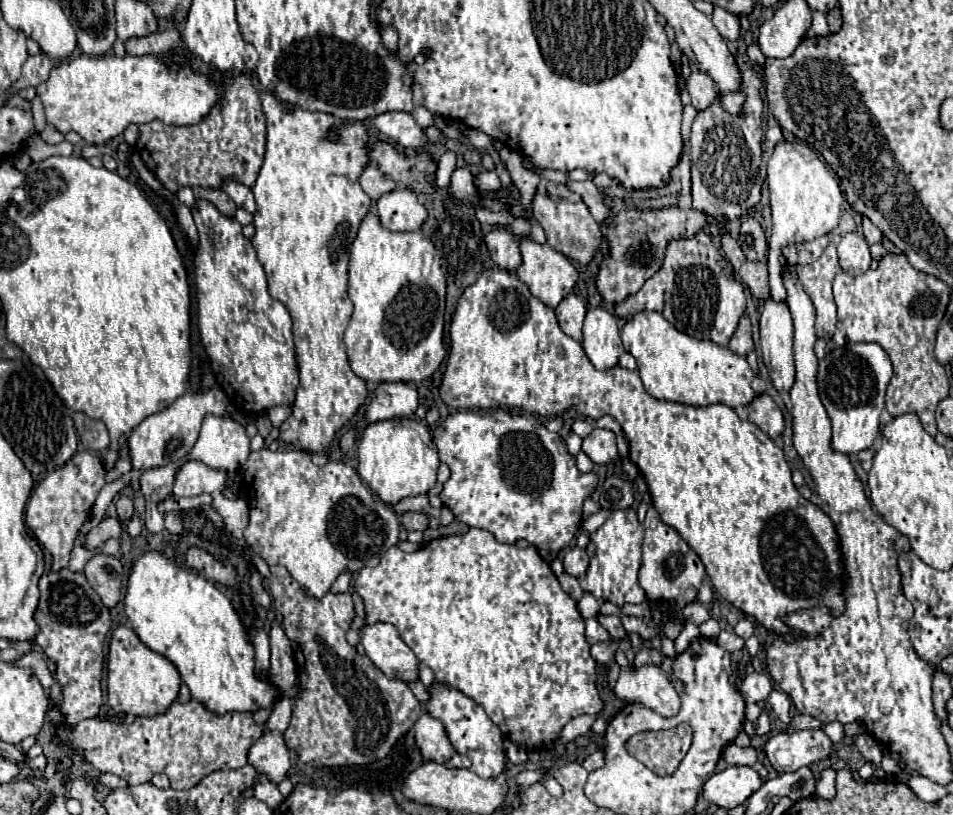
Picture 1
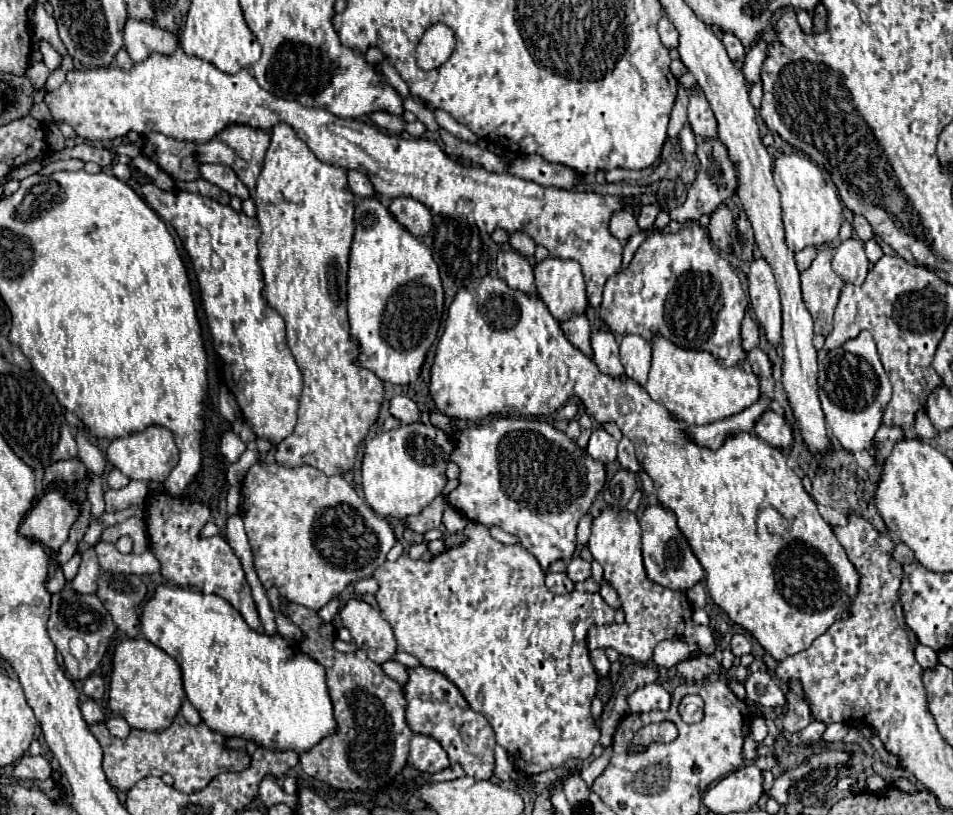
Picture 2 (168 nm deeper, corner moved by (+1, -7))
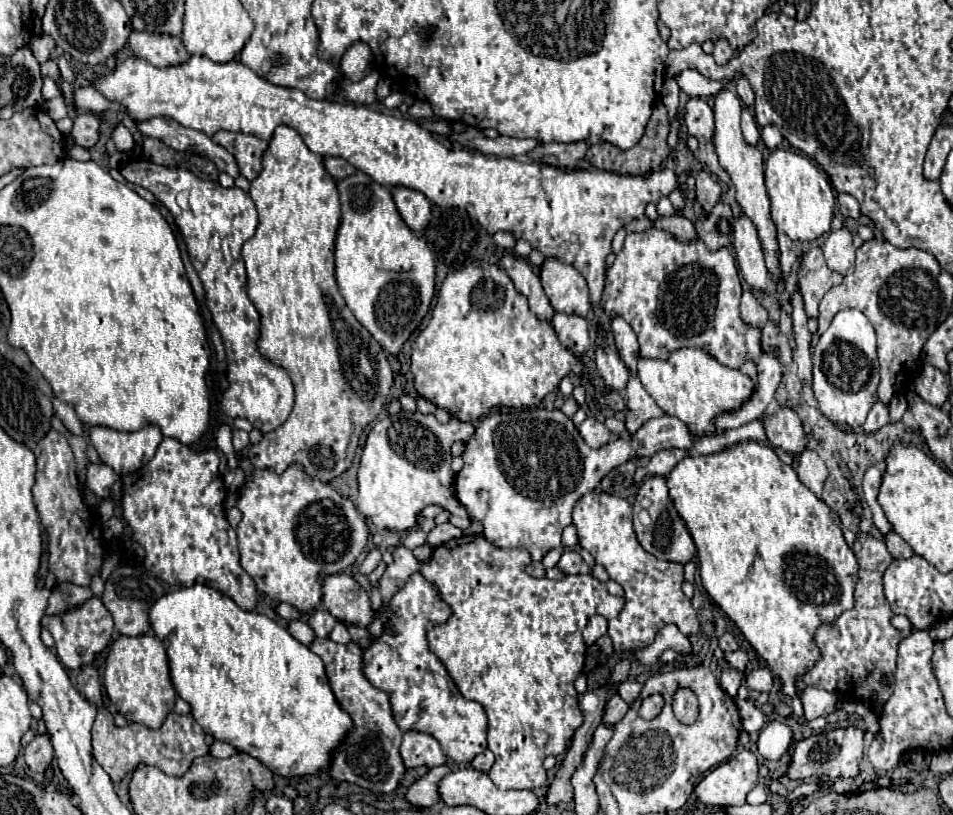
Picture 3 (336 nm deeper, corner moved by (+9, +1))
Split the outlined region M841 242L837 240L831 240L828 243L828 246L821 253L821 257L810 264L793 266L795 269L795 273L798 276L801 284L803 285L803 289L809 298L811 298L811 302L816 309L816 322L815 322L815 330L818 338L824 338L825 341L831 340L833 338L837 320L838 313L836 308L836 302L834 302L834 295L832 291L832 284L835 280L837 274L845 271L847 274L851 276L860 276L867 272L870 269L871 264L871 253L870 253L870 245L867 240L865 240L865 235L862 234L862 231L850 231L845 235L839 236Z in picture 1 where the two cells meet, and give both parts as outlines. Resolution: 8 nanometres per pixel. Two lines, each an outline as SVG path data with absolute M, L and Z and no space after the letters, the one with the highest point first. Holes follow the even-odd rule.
M850 231L845 235L839 236L841 242L837 240L836 250L838 253L838 262L842 271L851 276L860 276L870 269L871 253L870 245L865 240L862 231Z
M831 240L821 253L821 257L810 264L793 266L803 289L816 309L815 330L818 338L825 341L833 338L838 313L832 291L837 274L842 272L838 262L835 240Z

